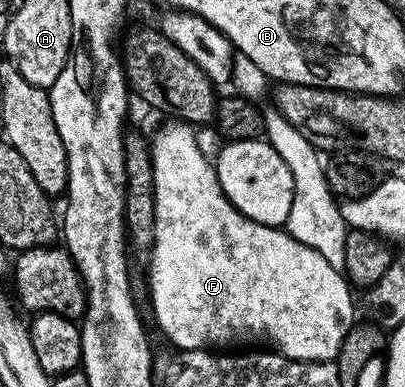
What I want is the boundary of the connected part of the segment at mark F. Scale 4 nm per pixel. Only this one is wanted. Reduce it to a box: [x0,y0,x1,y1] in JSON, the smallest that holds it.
[148,122,355,362]

